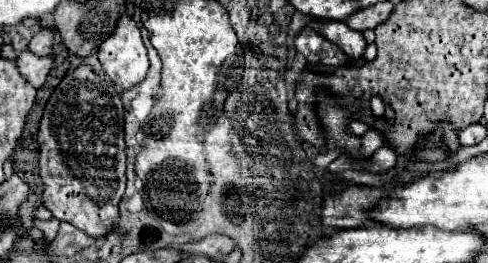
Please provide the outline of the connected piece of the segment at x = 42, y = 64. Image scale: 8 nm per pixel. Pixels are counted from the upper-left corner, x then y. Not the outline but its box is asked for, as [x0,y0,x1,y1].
[16,50,54,88]

